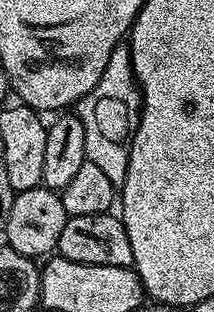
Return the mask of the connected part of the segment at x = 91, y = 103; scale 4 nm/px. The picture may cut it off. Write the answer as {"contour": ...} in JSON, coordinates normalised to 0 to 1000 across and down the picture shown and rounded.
{"contour":[[[570,138],[519,163],[519,189],[500,189],[500,215],[444,266],[411,304],[360,327],[355,372],[379,378],[397,410],[397,500],[500,574],[519,574],[533,599],[565,596],[593,561],[593,510],[603,465],[621,452],[621,423],[659,391],[659,292],[640,279],[640,253],[621,240],[621,205],[603,186],[603,147]]]}

